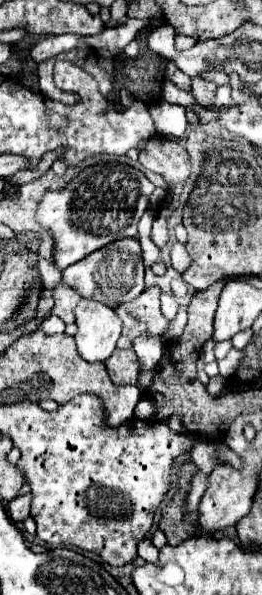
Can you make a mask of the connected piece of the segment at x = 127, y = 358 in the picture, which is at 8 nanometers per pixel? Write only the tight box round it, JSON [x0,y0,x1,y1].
[106,349,138,385]

